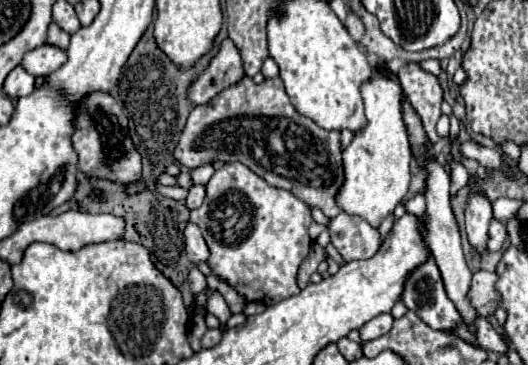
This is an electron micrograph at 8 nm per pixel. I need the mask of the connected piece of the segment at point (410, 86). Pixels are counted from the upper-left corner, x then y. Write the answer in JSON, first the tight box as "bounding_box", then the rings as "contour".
{"bounding_box":[398,62,442,144],"contour":[[[414,62],[406,64],[398,72],[398,78],[400,78],[402,90],[408,96],[410,104],[422,118],[430,144],[436,144],[440,140],[440,136],[436,134],[436,122],[442,116],[442,112],[440,112],[442,88],[438,84],[438,78],[428,72],[422,72],[422,68]]]}

